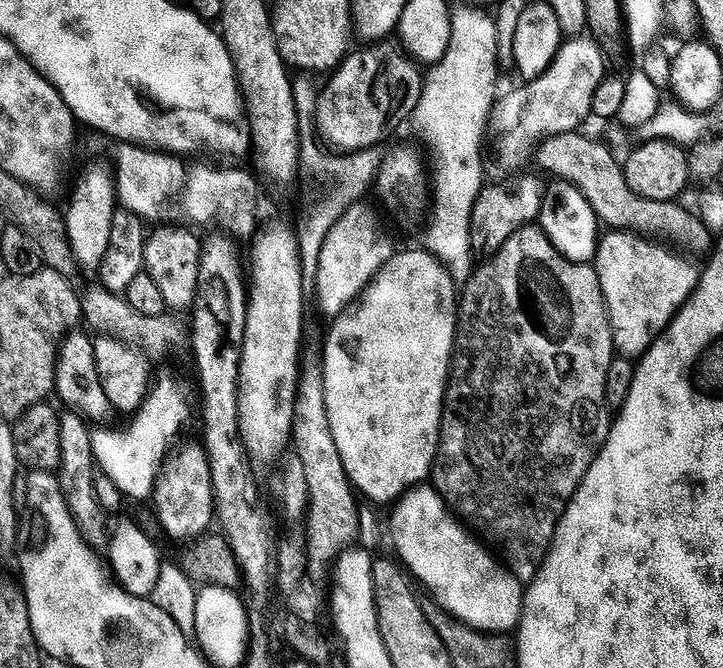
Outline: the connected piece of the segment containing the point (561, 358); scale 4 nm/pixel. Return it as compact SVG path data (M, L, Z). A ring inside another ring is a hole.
M521 226L516 233L503 244L497 252L491 253L489 264L484 264L475 269L474 275L468 281L463 289L464 301L458 304L458 315L455 317L455 325L457 330L454 334L454 352L450 367L450 375L448 377L448 388L444 392L444 417L440 419L440 447L438 449L438 459L433 465L431 481L436 493L444 499L444 503L448 505L448 511L456 517L457 520L463 522L503 563L509 572L513 572L522 582L530 582L540 573L540 567L543 566L544 560L548 556L548 552L552 548L552 543L556 537L556 528L560 524L560 520L564 517L564 512L568 508L568 503L574 498L574 494L578 490L578 486L586 478L586 474L590 470L590 466L596 460L596 454L600 451L605 440L608 439L610 431L610 411L607 408L607 375L610 374L610 368L614 357L617 355L614 346L614 338L612 337L612 323L608 317L608 307L604 301L604 291L600 285L600 279L592 264L576 264L572 260L565 260L556 247L550 242L548 235L544 233L544 229L539 226Z

